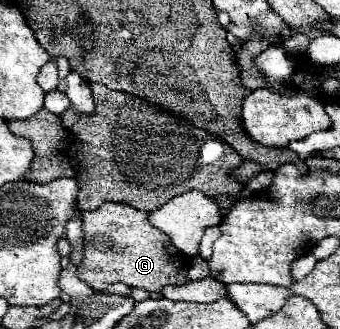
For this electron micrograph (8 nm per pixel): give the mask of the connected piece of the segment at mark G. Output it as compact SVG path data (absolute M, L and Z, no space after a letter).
M103 203L97 211L83 213L85 259L77 269L79 277L93 291L103 291L107 285L125 283L149 293L161 293L165 285L185 285L189 281L189 257L171 245L171 239L155 229L149 213L125 203Z

